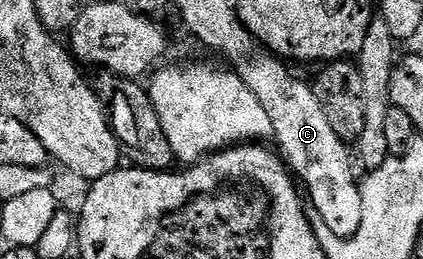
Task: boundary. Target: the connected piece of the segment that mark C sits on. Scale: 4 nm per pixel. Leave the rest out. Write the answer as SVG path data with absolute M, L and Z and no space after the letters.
M259 51L238 69L240 79L252 91L254 98L258 98L262 110L270 118L272 136L280 143L279 151L293 177L302 185L311 211L320 215L321 222L334 235L345 238L355 236L362 222L362 196L358 176L352 173L354 156L349 145L340 140L338 134L334 134L326 114L322 114L315 87L309 81L307 84L292 76L288 69L291 67L283 59L267 51Z

